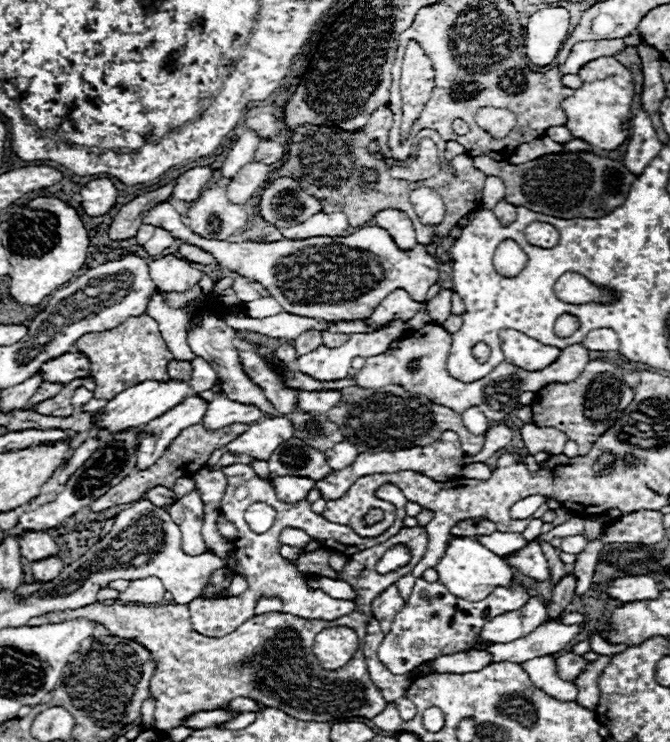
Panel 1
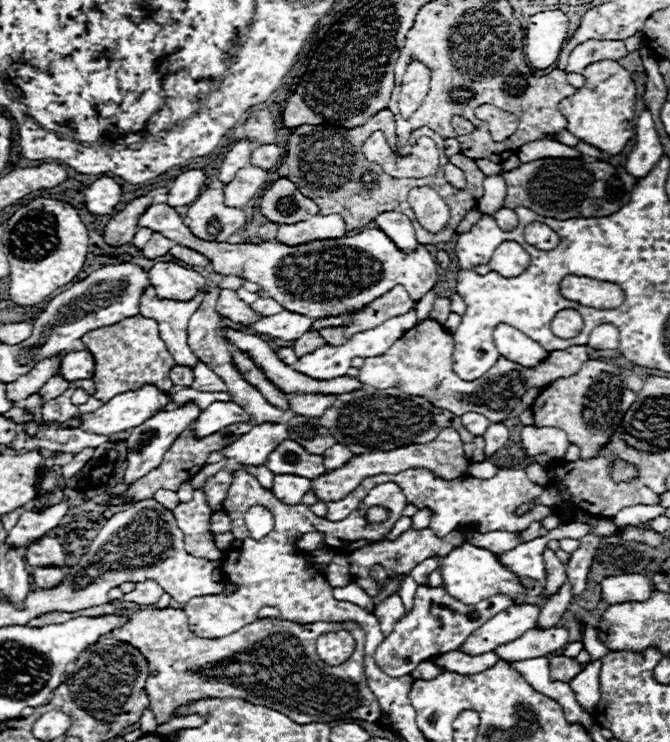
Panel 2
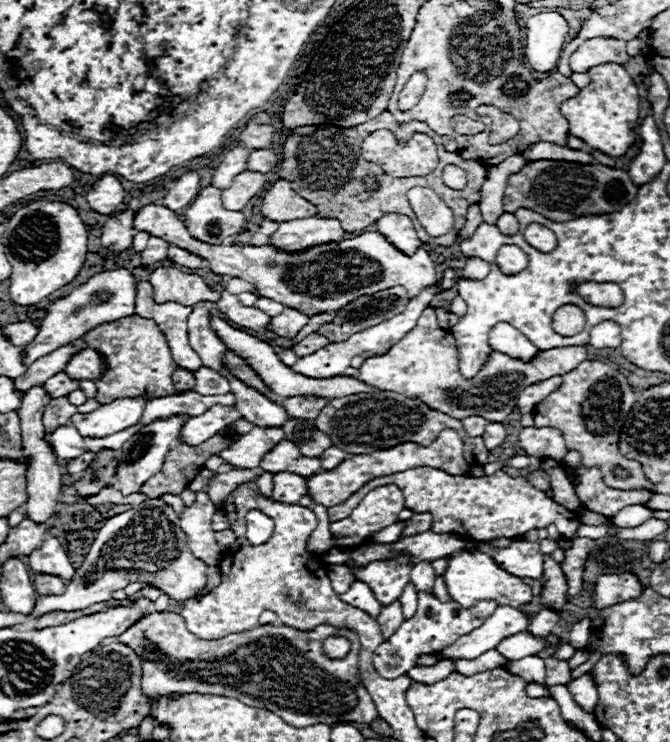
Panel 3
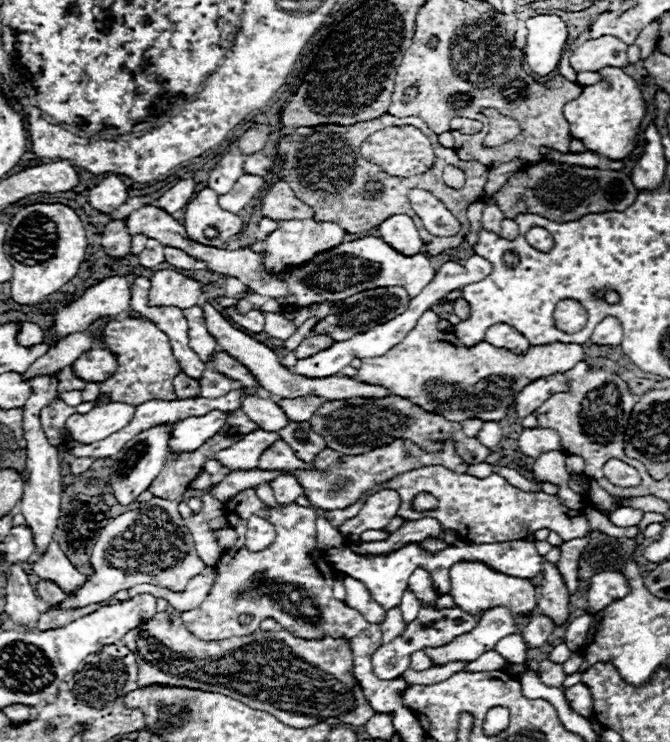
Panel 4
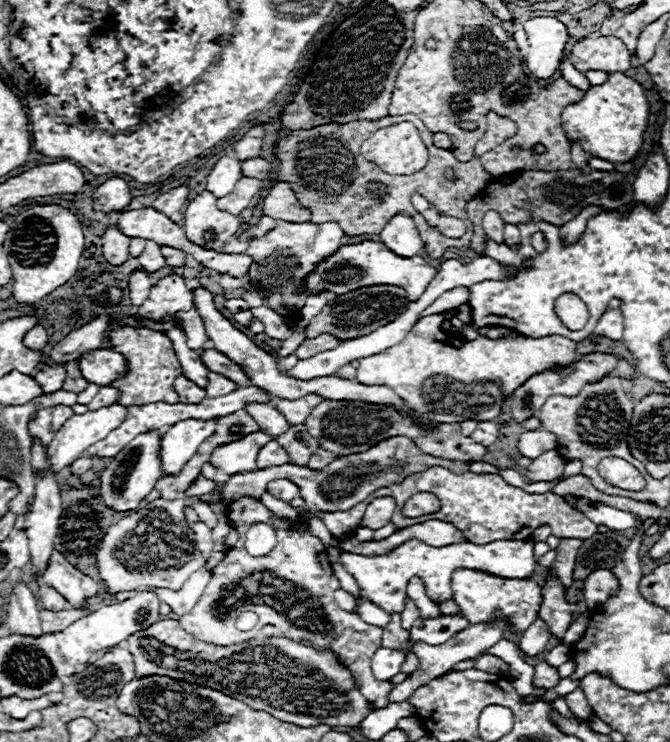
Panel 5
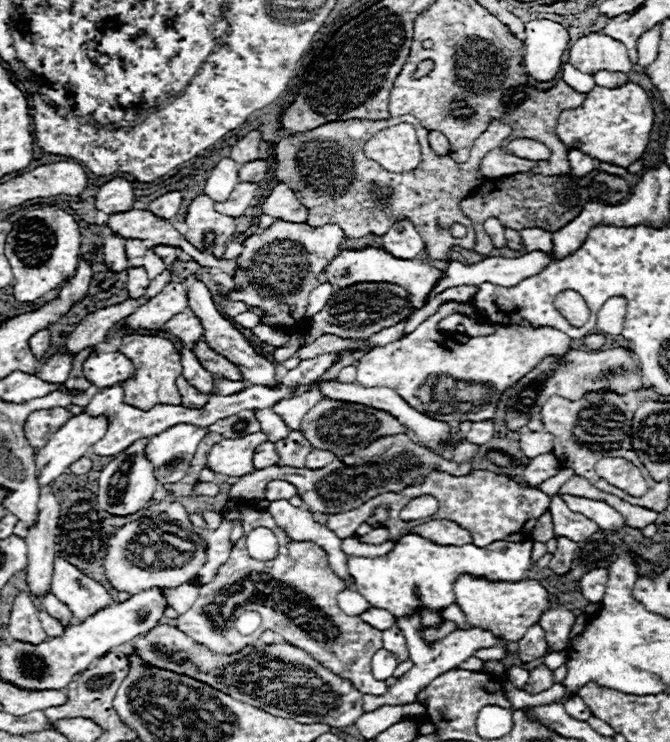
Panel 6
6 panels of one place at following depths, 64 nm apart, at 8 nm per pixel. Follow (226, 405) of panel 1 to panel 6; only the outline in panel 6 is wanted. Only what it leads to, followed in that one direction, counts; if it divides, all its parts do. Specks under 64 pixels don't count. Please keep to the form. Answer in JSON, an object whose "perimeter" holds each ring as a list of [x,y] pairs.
{"perimeter":[[[176,424],[166,432],[150,438],[146,458],[154,464],[158,484],[174,484],[182,480],[190,468],[190,460],[208,428],[194,428],[190,424]]]}

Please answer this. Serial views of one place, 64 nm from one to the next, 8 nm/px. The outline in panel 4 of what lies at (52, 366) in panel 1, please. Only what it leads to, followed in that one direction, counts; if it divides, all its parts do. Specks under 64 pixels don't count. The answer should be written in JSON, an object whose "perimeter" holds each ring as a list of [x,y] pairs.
{"perimeter":[[[94,348],[90,352],[84,352],[72,364],[72,368],[86,382],[104,382],[116,372],[118,358],[114,352],[110,352],[106,348]]]}

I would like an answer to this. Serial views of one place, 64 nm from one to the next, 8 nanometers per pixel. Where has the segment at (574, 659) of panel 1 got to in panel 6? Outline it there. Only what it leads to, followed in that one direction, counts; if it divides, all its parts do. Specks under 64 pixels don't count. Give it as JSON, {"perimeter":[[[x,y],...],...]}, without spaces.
{"perimeter":[[[538,666],[538,668],[534,668],[534,670],[530,672],[530,678],[528,678],[524,690],[526,690],[528,694],[538,694],[538,692],[548,690],[552,684],[554,684],[554,682],[552,682],[552,672],[550,672],[546,666]]]}

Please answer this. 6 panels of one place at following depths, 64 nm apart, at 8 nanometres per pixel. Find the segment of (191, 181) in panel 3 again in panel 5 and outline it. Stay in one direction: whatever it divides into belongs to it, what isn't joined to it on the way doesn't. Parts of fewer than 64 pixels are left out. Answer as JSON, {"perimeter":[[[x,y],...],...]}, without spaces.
{"perimeter":[[[178,186],[178,188],[172,188],[170,192],[162,194],[160,198],[156,198],[152,202],[152,208],[162,212],[164,216],[172,216],[174,212],[182,210],[184,202],[186,202],[186,196],[188,196],[188,188],[186,186]]]}

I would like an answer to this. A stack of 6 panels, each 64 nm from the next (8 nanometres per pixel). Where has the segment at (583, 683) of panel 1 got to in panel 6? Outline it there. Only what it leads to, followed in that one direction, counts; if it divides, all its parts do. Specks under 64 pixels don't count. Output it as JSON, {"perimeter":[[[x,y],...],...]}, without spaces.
{"perimeter":[[[580,696],[568,698],[568,700],[564,702],[564,708],[566,708],[566,712],[570,712],[570,716],[574,716],[576,720],[582,720],[582,722],[586,722],[586,720],[592,716],[592,714],[590,714],[590,708],[582,702]]]}

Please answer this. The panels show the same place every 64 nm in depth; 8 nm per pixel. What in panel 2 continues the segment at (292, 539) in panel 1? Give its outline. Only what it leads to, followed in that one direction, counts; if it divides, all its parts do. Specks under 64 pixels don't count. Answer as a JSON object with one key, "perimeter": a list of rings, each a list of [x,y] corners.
{"perimeter":[[[321,533],[304,534],[296,540],[296,545],[303,552],[312,552],[314,550],[326,547],[324,535]]]}

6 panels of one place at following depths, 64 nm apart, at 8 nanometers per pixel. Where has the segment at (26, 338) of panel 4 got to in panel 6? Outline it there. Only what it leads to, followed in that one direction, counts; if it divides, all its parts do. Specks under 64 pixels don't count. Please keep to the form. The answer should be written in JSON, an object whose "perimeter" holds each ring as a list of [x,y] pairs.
{"perimeter":[[[48,330],[36,332],[36,334],[30,338],[30,348],[32,348],[32,352],[34,352],[34,356],[36,356],[38,360],[44,358],[46,350],[50,348],[50,332],[48,332]]]}

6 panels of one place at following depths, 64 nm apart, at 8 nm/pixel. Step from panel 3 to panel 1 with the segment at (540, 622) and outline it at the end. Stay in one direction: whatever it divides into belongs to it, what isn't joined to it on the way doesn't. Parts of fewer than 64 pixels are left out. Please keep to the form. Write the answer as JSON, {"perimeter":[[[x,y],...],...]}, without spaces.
{"perimeter":[[[566,576],[562,578],[562,582],[558,582],[552,590],[552,598],[550,598],[550,604],[546,606],[546,612],[548,612],[548,620],[558,620],[564,612],[564,608],[574,600],[574,576]]]}

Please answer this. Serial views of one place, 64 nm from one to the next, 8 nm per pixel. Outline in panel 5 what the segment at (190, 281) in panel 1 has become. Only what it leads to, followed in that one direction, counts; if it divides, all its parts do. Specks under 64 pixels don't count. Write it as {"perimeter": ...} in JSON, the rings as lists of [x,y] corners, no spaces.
{"perimeter":[[[170,274],[160,278],[156,286],[152,286],[148,300],[136,310],[136,320],[154,320],[162,322],[166,314],[186,312],[192,308],[192,290],[186,286],[186,280]]]}

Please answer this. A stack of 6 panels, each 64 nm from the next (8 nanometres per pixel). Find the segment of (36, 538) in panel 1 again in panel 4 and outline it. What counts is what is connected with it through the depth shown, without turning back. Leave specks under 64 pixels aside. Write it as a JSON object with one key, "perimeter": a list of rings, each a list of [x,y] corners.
{"perimeter":[[[52,542],[50,548],[48,548],[48,552],[34,562],[34,572],[42,580],[52,580],[54,584],[58,584],[66,594],[72,594],[76,588],[82,588],[84,582],[86,582],[86,576],[80,574],[70,564],[70,560],[58,548],[56,542]]]}

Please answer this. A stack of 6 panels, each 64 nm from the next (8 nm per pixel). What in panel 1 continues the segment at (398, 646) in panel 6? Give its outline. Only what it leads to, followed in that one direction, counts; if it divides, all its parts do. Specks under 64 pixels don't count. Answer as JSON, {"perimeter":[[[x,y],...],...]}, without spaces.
{"perimeter":[[[392,584],[386,592],[382,592],[378,598],[372,600],[372,616],[380,622],[384,632],[390,632],[394,616],[402,610],[402,606],[404,606],[404,600],[398,588]]]}

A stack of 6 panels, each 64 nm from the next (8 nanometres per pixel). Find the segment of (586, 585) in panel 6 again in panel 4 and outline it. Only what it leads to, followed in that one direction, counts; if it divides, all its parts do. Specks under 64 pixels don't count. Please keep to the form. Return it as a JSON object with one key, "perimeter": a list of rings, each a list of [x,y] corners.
{"perimeter":[[[598,572],[588,584],[588,612],[596,614],[610,602],[628,594],[628,584],[619,572]]]}

